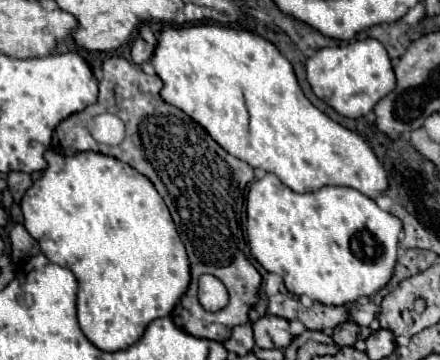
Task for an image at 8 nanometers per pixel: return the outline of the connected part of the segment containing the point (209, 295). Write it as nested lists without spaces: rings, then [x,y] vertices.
[[[205,274],[200,277],[198,286],[198,300],[206,311],[216,312],[228,304],[228,291],[218,278]]]

